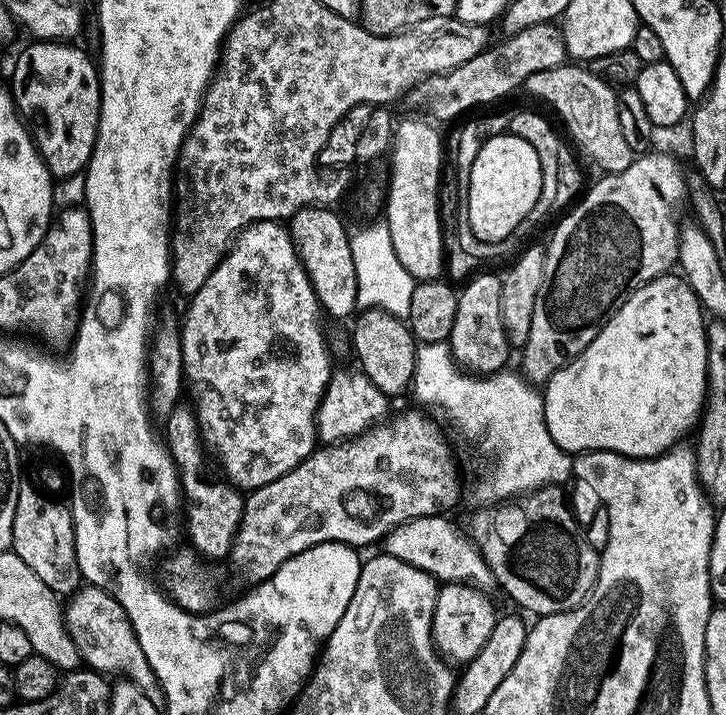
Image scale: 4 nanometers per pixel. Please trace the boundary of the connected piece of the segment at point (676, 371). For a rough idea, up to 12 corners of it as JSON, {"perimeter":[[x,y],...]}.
{"perimeter":[[632,292],[542,392],[569,454],[655,458],[701,415],[700,299]]}

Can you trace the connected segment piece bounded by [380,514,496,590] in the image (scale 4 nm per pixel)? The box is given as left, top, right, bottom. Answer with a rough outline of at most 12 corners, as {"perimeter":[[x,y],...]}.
{"perimeter":[[442,514],[400,523],[381,551],[441,583],[490,590],[480,549]]}

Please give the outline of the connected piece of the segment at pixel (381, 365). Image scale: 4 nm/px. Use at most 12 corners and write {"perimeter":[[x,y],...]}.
{"perimeter":[[363,309],[359,367],[386,397],[412,387],[418,347],[399,315]]}

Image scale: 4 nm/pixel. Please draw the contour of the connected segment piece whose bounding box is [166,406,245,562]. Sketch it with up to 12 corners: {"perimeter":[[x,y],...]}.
{"perimeter":[[173,407],[166,444],[178,469],[191,547],[232,551],[245,497],[204,473],[191,407]]}

